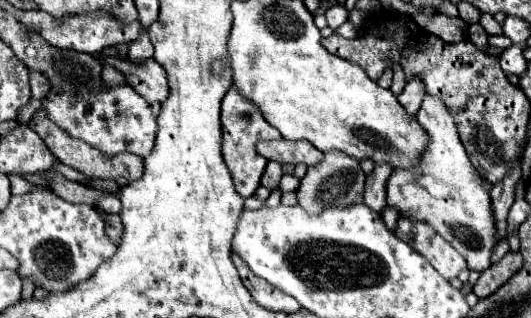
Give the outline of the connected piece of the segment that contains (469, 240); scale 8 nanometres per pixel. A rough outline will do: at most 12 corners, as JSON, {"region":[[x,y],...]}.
{"region":[[444,101],[416,119],[430,141],[420,167],[386,183],[386,203],[490,267],[498,243]]}

